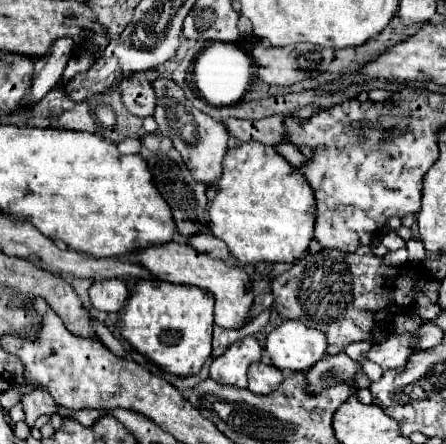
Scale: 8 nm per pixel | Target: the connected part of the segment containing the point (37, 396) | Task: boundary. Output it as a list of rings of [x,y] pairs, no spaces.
[[[34,390],[34,394],[30,392],[20,404],[24,406],[28,426],[34,426],[36,418],[42,414],[50,416],[56,413],[56,403],[50,394],[46,394],[46,390]]]

